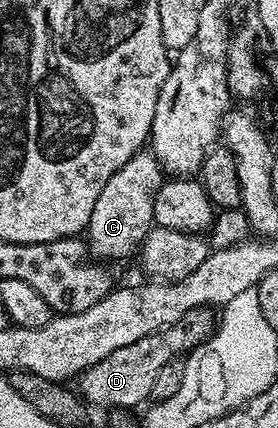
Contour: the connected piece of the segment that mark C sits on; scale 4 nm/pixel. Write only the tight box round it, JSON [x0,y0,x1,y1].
[86,151,163,260]

